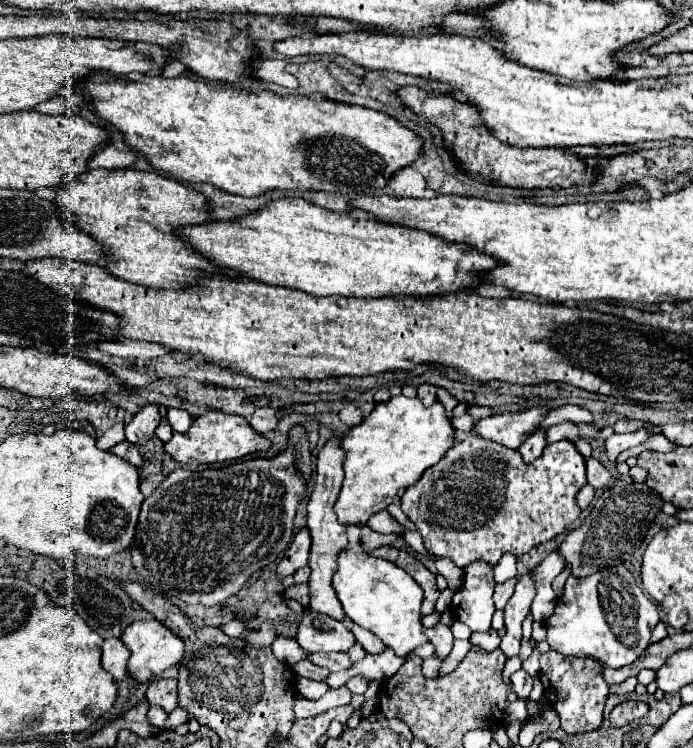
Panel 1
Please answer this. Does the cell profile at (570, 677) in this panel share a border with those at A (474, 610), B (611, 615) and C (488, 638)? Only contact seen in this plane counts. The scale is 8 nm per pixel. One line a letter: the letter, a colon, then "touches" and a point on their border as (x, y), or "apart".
A: apart
B: touches (579, 656)
C: apart

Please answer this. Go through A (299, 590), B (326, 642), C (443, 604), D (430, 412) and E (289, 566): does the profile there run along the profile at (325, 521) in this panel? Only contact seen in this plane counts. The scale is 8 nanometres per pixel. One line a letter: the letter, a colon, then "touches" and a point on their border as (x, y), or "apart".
A: touches (309, 593)
B: touches (327, 614)
C: apart
D: touches (341, 483)
E: touches (310, 544)

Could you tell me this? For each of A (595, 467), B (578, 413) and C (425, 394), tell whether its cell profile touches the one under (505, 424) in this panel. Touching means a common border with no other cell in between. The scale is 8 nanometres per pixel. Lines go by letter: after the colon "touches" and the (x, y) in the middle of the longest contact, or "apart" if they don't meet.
A: apart
B: touches (545, 419)
C: apart

